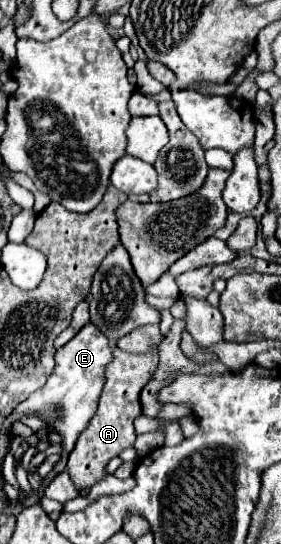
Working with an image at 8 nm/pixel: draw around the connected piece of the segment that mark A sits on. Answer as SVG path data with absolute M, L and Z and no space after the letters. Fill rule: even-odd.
M115 347L112 362L107 366L105 386L99 399L99 408L87 428L81 432L77 438L77 444L73 452L69 454L67 462L67 472L77 486L77 490L91 488L93 484L101 482L107 472L105 466L111 458L119 456L125 448L133 446L135 442L135 426L133 420L143 414L141 408L141 390L143 386L153 378L157 370L157 354L127 354L123 350Z

